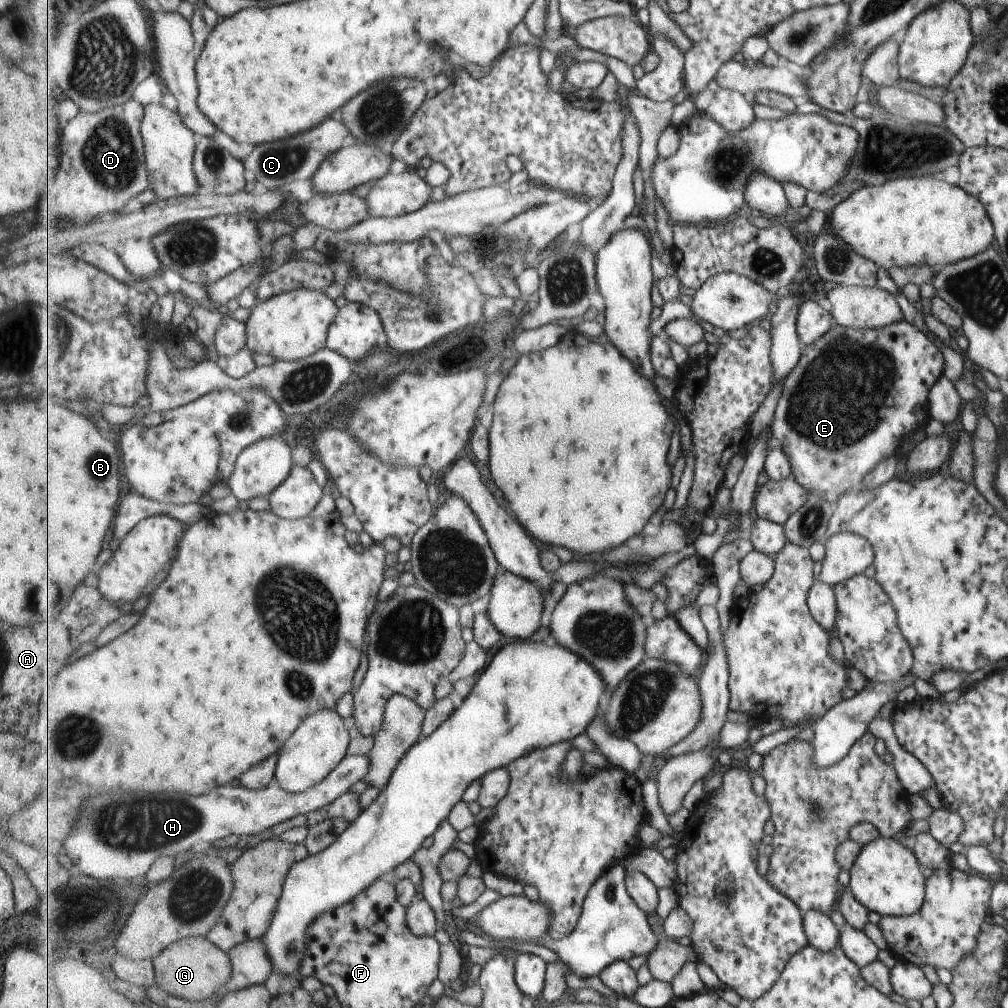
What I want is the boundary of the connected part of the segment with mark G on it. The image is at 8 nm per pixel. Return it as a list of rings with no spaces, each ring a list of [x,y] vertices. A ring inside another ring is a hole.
[[[191,937],[169,946],[160,956],[152,960],[155,984],[167,994],[189,1002],[203,1002],[215,996],[231,982],[233,962],[229,953],[218,948],[207,937]]]

